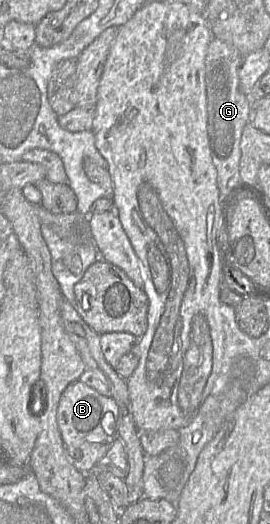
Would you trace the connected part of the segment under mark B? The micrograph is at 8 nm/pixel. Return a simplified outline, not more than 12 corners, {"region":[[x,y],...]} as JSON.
{"region":[[80,380],[57,410],[70,461],[92,472],[117,438],[102,427],[119,408]]}

